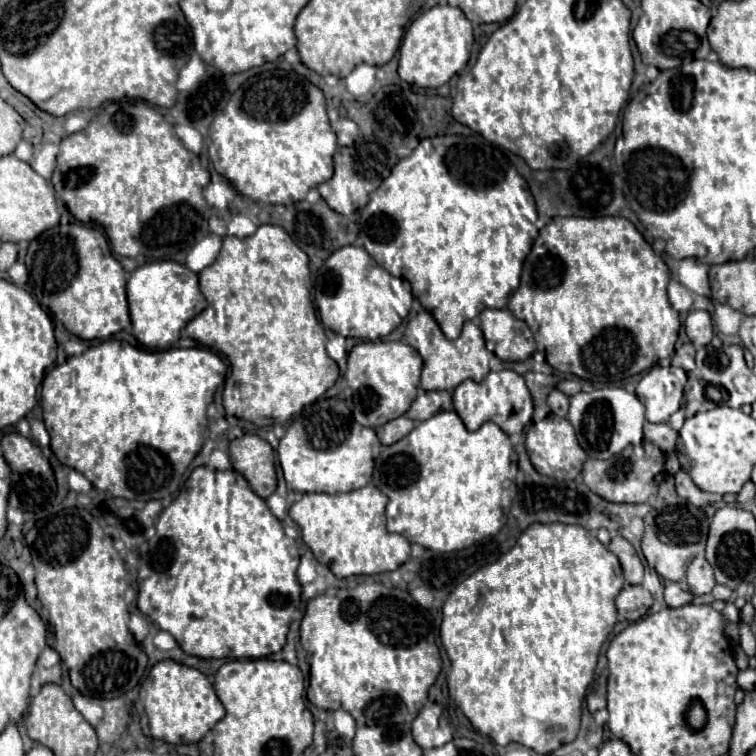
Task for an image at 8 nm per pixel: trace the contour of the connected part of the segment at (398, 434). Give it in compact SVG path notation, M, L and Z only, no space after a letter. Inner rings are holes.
M402 415L394 421L388 421L384 427L378 427L376 433L378 433L378 439L382 441L382 445L392 445L392 443L400 441L404 435L408 435L412 429L414 429L414 421L408 419L406 415Z

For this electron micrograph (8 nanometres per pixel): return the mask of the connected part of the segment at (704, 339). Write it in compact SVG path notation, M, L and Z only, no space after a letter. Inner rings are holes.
M690 311L690 315L684 321L684 329L688 339L698 347L698 345L708 345L714 337L712 331L712 319L708 311Z

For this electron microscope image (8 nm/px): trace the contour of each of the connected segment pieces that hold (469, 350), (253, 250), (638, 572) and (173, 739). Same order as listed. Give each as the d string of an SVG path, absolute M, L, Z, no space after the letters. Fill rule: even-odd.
M420 311L414 319L408 321L404 337L420 353L420 357L424 359L422 379L420 379L420 387L424 391L434 391L434 389L454 391L466 379L482 381L490 371L490 367L488 367L490 351L484 345L482 329L478 325L474 325L472 321L466 321L460 337L452 341L452 339L444 337L438 323L434 321L434 317L428 311Z
M260 225L258 231L246 239L226 235L218 259L200 273L200 289L208 299L208 305L186 325L186 331L198 343L212 348L231 367L231 376L226 379L223 391L227 415L250 421L261 428L268 427L268 417L276 423L286 423L294 417L292 415L300 413L304 405L314 403L336 383L338 365L326 353L326 335L316 319L310 287L308 255L282 227L276 225Z
M616 535L616 537L610 541L608 549L618 557L618 561L620 561L622 569L624 569L624 579L626 579L626 583L630 583L630 585L640 585L640 583L642 583L642 575L644 575L644 567L642 567L640 557L636 555L634 547L632 547L624 537Z
M160 661L150 669L140 685L136 711L144 735L172 745L198 743L224 717L224 707L206 675L176 661Z

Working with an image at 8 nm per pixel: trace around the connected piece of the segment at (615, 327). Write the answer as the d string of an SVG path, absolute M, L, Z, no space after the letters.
M564 217L560 227L556 223L550 223L548 227L540 229L540 235L536 239L536 243L532 245L530 255L524 261L524 269L522 269L522 281L518 291L510 297L508 309L518 317L524 319L528 323L528 327L542 337L542 343L546 347L546 361L558 369L560 373L572 373L578 375L580 379L586 379L590 383L614 383L632 375L638 375L646 369L650 369L656 361L666 359L674 353L674 343L678 339L678 329L680 329L680 319L678 313L670 307L668 303L668 295L666 295L666 287L668 287L670 275L668 275L668 267L666 263L656 257L650 249L650 245L644 241L644 237L636 231L636 227L624 219L624 217Z

